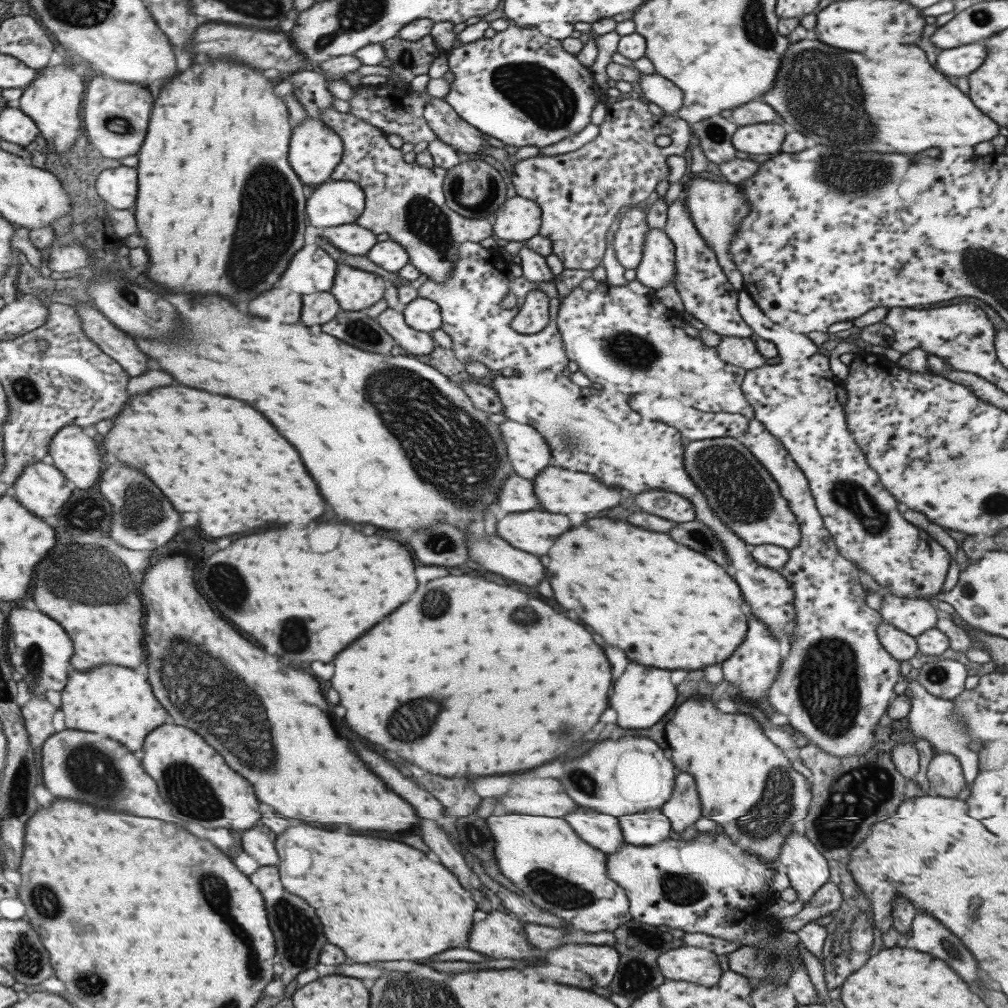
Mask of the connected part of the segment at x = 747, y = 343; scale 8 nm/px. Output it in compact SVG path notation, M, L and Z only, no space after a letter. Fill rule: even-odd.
M721 336L715 351L723 362L738 366L745 371L765 365L765 358L757 352L754 343L748 338Z

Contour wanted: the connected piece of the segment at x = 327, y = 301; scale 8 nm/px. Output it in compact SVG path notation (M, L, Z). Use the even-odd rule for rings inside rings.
M329 291L305 295L302 304L305 308L301 308L301 322L305 326L325 324L340 311L340 306Z

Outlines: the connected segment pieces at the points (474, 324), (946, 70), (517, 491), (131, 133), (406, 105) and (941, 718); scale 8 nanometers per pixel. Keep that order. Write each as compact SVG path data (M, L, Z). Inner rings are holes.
M471 241L458 244L457 258L452 266L453 270L445 282L437 284L433 280L425 280L416 291L418 297L431 300L439 307L442 320L439 329L451 339L451 350L459 362L465 364L474 360L495 372L501 368L512 368L517 374L541 371L559 374L561 370L565 370L568 358L556 325L559 303L553 282L535 284L525 280L523 276L515 278L509 272L507 260L503 258L500 249L483 248L479 243ZM537 289L547 296L548 323L535 334L513 332L509 326L511 319L523 305L528 292ZM509 292L515 295L517 304L505 309L499 303Z
M982 42L962 44L955 48L941 49L935 58L935 69L945 76L967 76L975 71L986 55Z
M511 473L502 480L495 502L497 502L499 514L540 510L531 481L515 473Z
M92 74L84 96L84 130L99 152L113 160L121 160L140 152L147 136L149 118L153 110L153 94L142 84L105 78L105 74Z
M385 81L382 84L357 85L352 89L348 98L349 110L355 118L377 128L383 135L396 134L403 142L417 144L417 142L431 142L436 139L433 131L427 126L422 112L428 95L415 92L409 84L399 87L393 83Z
M905 678L907 681L907 690L909 690L910 709L908 710L907 726L910 732L927 740L934 752L951 753L959 762L965 784L970 784L975 780L979 772L979 756L975 752L969 750L969 742L971 741L966 734L964 724L960 722L960 718L956 716L954 704L952 701L935 698L929 694L917 681Z

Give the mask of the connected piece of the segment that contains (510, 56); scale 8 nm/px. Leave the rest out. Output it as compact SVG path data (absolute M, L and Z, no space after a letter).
M509 23L505 30L491 38L479 38L446 52L447 67L453 74L443 100L467 124L506 145L543 147L571 136L589 124L595 101L604 95L594 81L590 68L581 66L575 55L561 47L559 39L543 36L536 27L520 27Z

